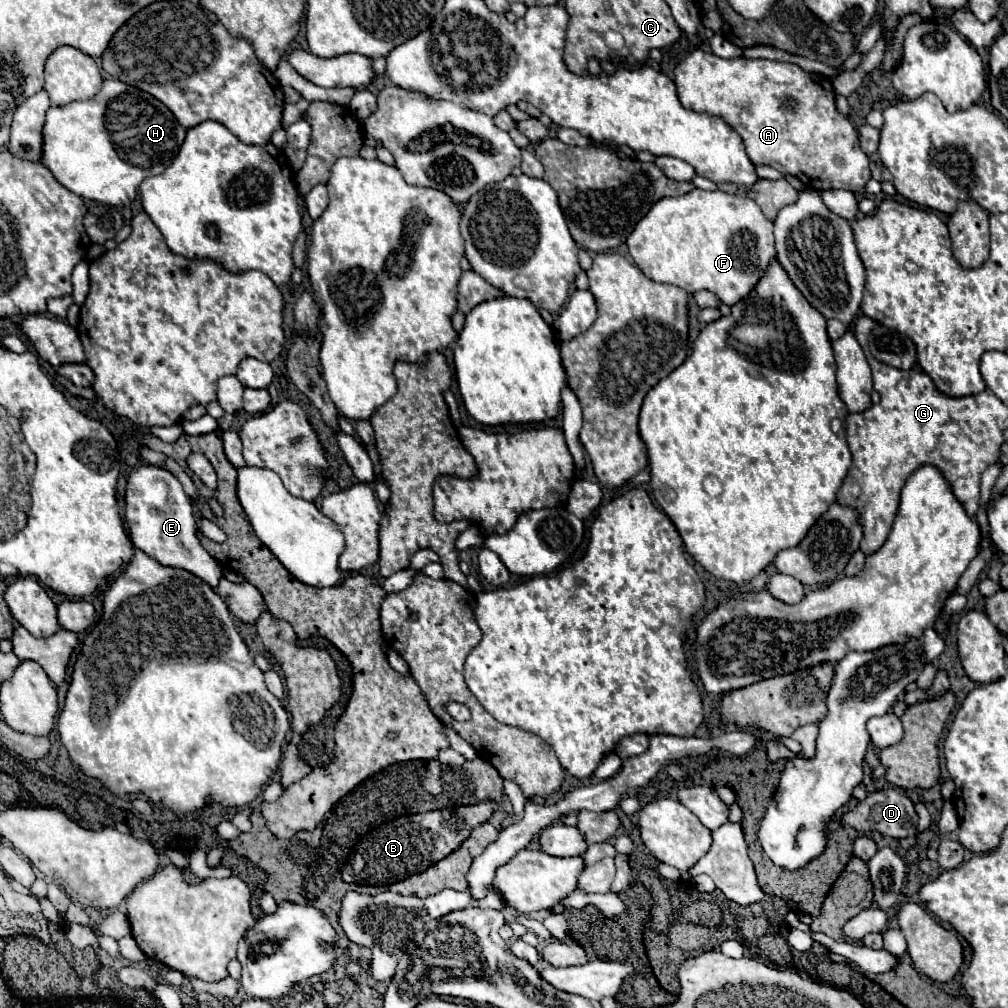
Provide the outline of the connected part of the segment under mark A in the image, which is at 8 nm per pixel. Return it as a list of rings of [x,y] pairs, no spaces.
[[[694,50],[674,70],[674,82],[678,88],[678,100],[684,108],[694,112],[706,112],[726,120],[734,128],[746,146],[746,154],[754,164],[768,164],[782,174],[794,174],[808,188],[830,190],[844,188],[862,194],[864,184],[870,180],[870,160],[860,150],[858,134],[854,126],[834,106],[832,80],[822,74],[804,72],[796,64],[776,60],[724,60],[712,52]]]

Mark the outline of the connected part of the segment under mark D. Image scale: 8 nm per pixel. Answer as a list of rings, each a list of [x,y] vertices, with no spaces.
[[[894,788],[868,794],[864,802],[842,816],[844,826],[852,826],[860,832],[876,830],[898,840],[916,836],[916,822],[918,814],[912,800]]]

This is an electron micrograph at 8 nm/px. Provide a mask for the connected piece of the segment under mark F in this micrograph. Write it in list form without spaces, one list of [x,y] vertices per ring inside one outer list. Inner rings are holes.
[[[694,188],[684,196],[658,200],[648,210],[648,214],[636,224],[632,234],[626,238],[626,244],[636,266],[650,280],[684,288],[690,294],[706,288],[728,306],[734,306],[736,302],[744,300],[756,288],[760,278],[766,274],[768,264],[776,256],[772,222],[760,212],[754,200],[736,194],[726,194],[722,190],[710,192],[700,188]]]

